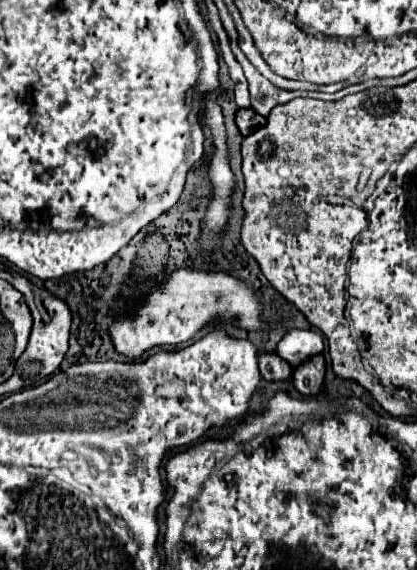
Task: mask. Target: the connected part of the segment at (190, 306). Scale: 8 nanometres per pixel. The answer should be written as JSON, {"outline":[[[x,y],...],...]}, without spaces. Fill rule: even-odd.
{"outline":[[[177,269],[167,283],[163,283],[157,289],[151,291],[151,295],[147,297],[147,301],[137,309],[133,321],[117,321],[109,329],[109,333],[111,333],[111,339],[113,339],[115,349],[119,353],[123,353],[123,355],[127,355],[127,357],[133,359],[133,357],[139,357],[149,347],[155,347],[155,345],[175,345],[175,343],[183,343],[183,341],[191,339],[193,333],[197,329],[201,329],[203,325],[207,325],[213,317],[225,317],[225,319],[239,317],[239,325],[243,329],[261,329],[259,313],[261,313],[261,305],[259,305],[255,293],[245,283],[229,277],[227,273]]]}

